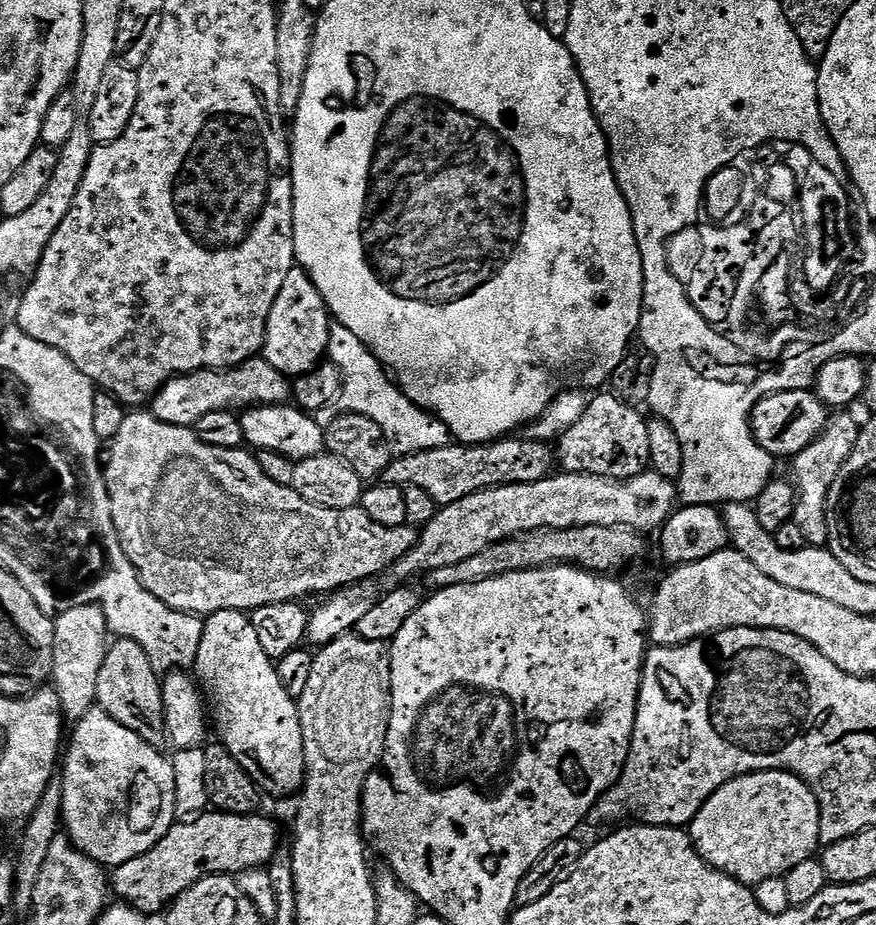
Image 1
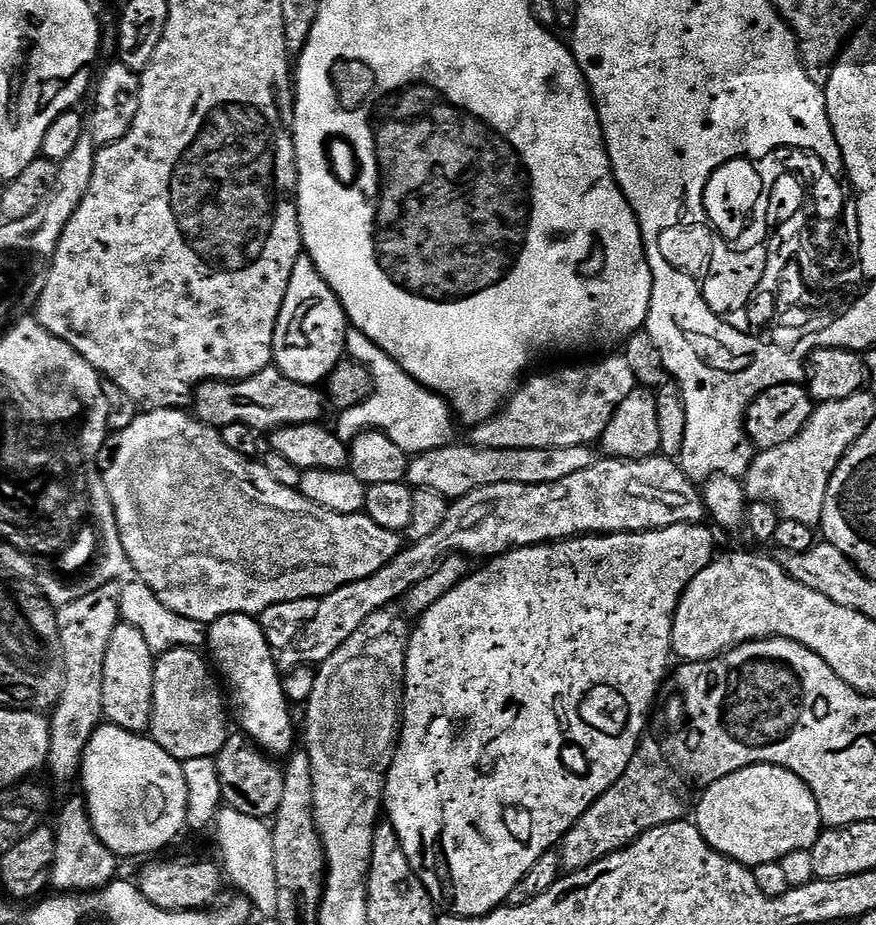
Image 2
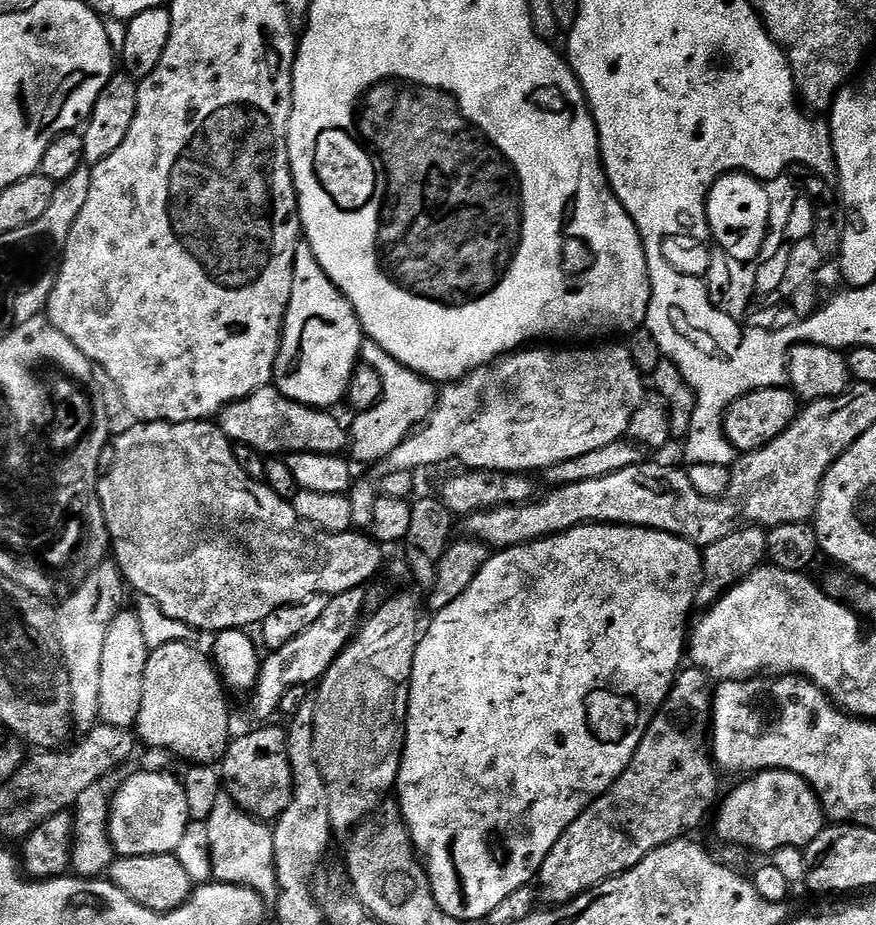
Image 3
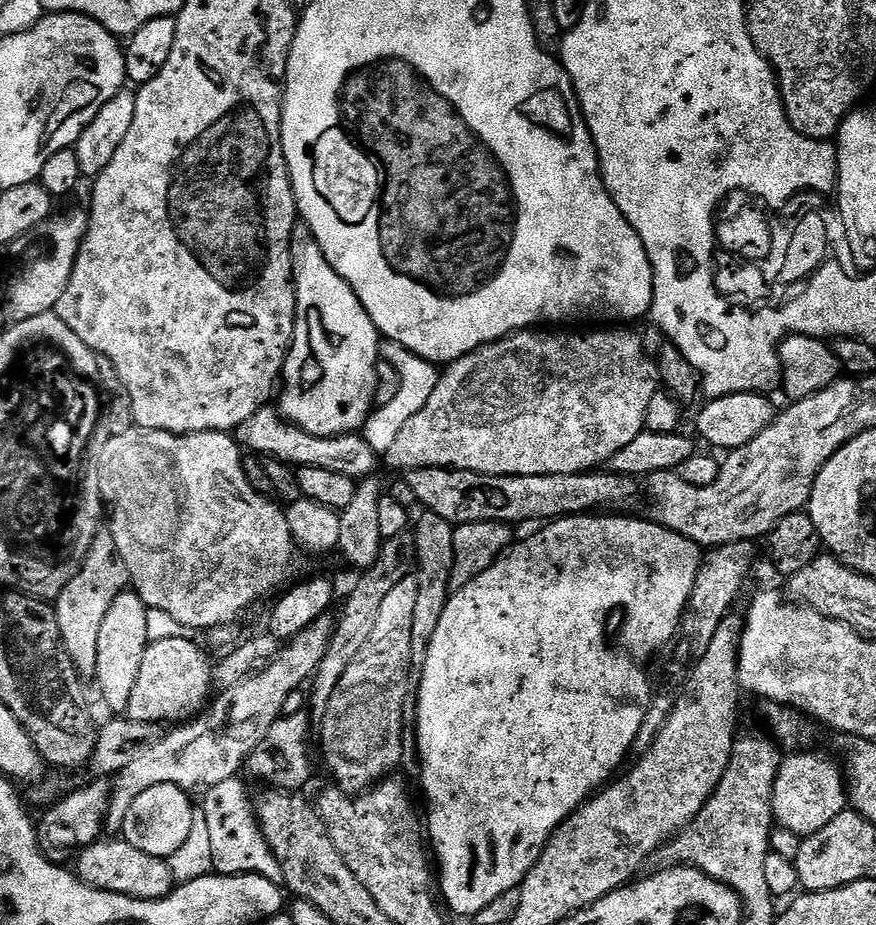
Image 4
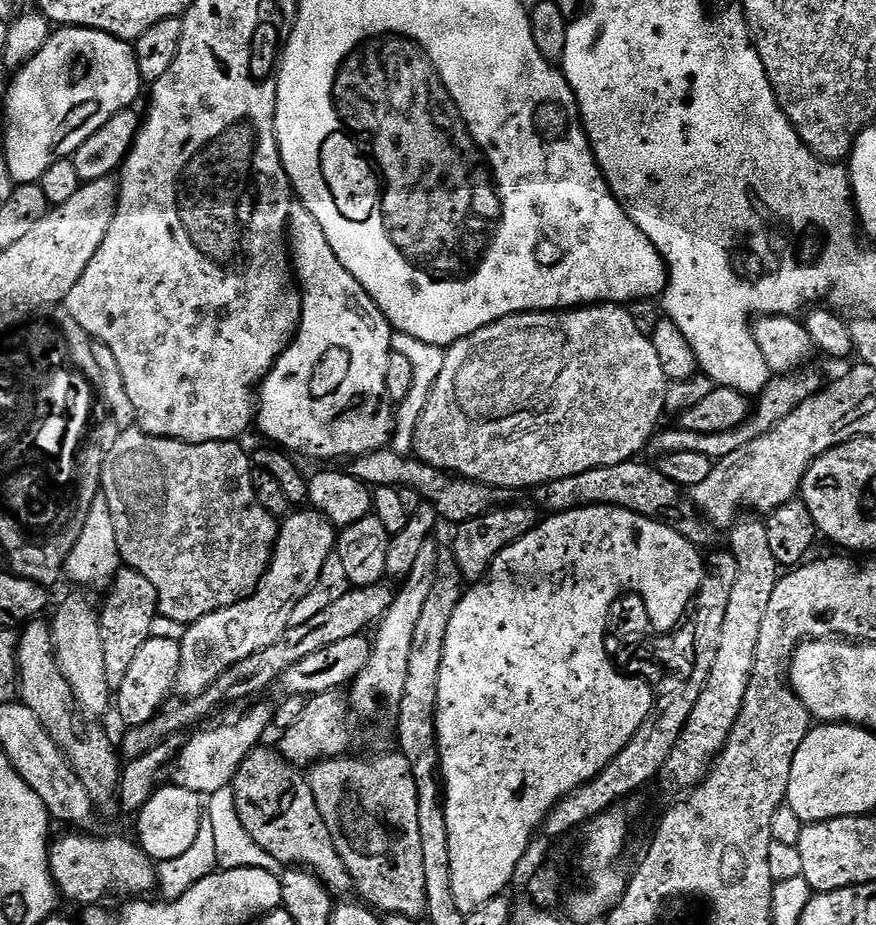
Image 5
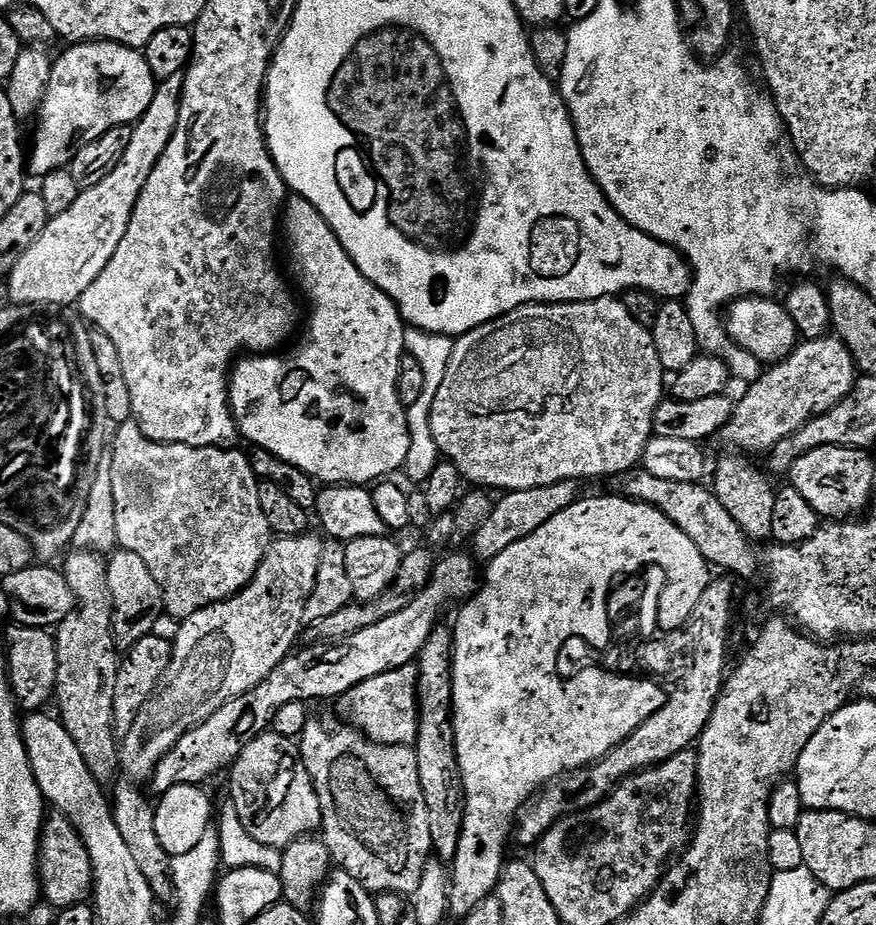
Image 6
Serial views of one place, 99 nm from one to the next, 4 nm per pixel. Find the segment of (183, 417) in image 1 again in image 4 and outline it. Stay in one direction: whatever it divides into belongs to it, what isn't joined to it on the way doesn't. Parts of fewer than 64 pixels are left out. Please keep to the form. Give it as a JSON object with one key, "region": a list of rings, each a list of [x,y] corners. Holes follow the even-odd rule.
{"region":[[[272,406],[258,409],[250,419],[242,422],[238,436],[249,453],[273,456],[288,466],[296,464],[295,466],[310,468],[330,468],[343,476],[353,478],[371,476],[377,471],[378,453],[364,441],[363,435],[316,435],[312,431],[305,431],[299,424],[289,422]]]}

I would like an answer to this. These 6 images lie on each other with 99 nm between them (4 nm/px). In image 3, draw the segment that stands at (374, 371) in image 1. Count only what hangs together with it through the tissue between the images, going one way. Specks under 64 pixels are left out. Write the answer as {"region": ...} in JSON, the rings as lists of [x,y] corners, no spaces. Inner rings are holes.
{"region":[[[365,343],[362,360],[363,363],[372,364],[382,374],[384,397],[372,408],[359,413],[355,417],[357,420],[350,424],[350,453],[353,461],[361,460],[364,464],[375,465],[387,458],[390,450],[397,448],[412,429],[428,417],[438,399],[438,388],[428,377],[400,363],[379,344]]]}

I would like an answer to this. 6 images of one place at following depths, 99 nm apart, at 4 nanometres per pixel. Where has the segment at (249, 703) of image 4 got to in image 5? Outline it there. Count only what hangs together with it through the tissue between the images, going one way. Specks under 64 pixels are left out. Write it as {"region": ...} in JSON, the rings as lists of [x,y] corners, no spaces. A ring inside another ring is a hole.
{"region":[[[256,704],[245,716],[237,718],[233,724],[220,724],[217,728],[208,728],[205,732],[196,730],[184,744],[180,757],[176,760],[176,769],[172,772],[171,783],[182,786],[197,794],[211,794],[229,787],[236,778],[236,772],[250,753],[261,747],[264,731],[271,729],[273,705]]]}

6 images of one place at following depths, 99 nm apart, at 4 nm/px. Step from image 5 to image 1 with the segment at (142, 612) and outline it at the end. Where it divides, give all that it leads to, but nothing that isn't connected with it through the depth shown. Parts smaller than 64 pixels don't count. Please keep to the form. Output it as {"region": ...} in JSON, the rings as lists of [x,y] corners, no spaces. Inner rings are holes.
{"region":[[[123,638],[111,641],[102,662],[102,671],[98,673],[96,703],[110,714],[110,718],[126,726],[126,730],[134,730],[134,734],[138,734],[138,738],[146,741],[151,748],[163,749],[169,743],[162,680],[156,675],[154,666],[150,666],[150,658],[146,658],[146,650],[142,650],[138,642]]]}

